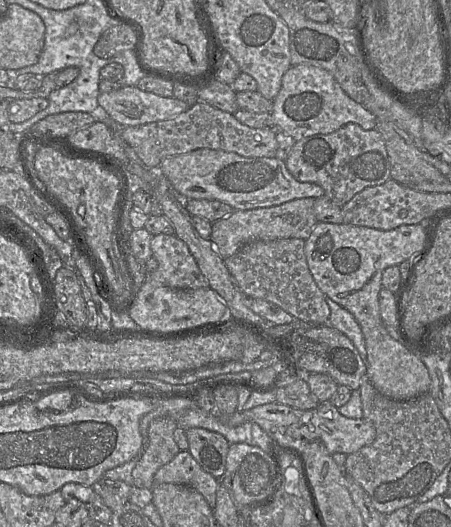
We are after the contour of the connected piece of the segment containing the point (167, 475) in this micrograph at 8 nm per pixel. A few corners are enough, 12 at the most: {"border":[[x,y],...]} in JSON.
{"border":[[189,451],[157,470],[154,485],[192,487],[214,509],[220,480]]}

